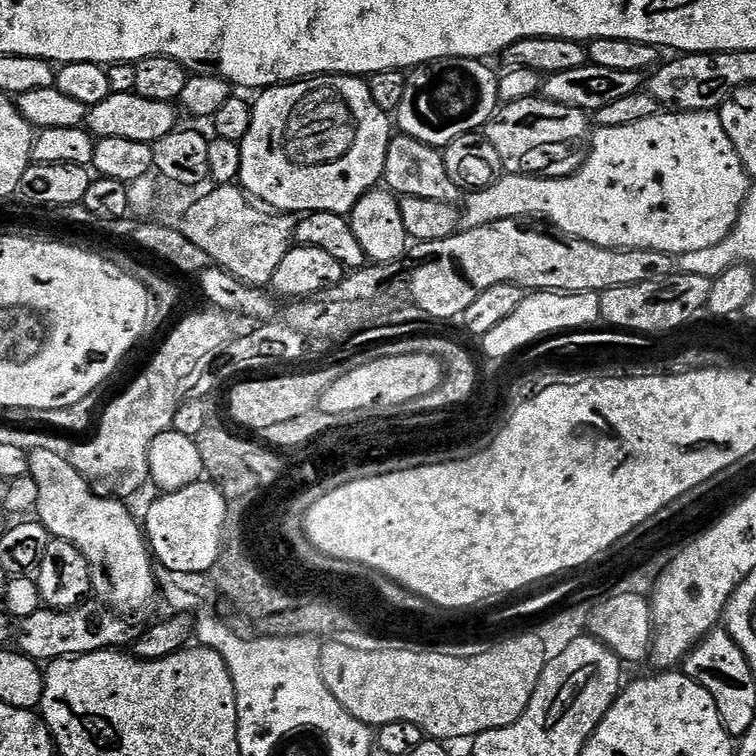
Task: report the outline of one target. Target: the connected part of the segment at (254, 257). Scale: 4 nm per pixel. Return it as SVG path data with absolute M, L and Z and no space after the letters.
M221 184L211 190L213 192L193 199L184 221L178 225L180 232L186 234L198 250L206 250L213 265L223 268L243 284L271 285L274 270L278 270L282 258L286 258L289 248L293 247L297 217L265 210L236 184Z

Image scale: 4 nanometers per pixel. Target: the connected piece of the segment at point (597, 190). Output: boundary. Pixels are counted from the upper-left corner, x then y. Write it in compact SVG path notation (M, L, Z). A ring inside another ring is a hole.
M664 110L654 118L630 122L630 126L597 127L588 150L584 165L562 178L504 174L489 188L473 191L468 205L466 200L462 208L463 227L530 219L553 224L558 230L590 242L596 248L658 250L679 258L694 250L710 250L710 246L718 246L718 242L725 240L738 222L748 197L749 174L716 112Z

